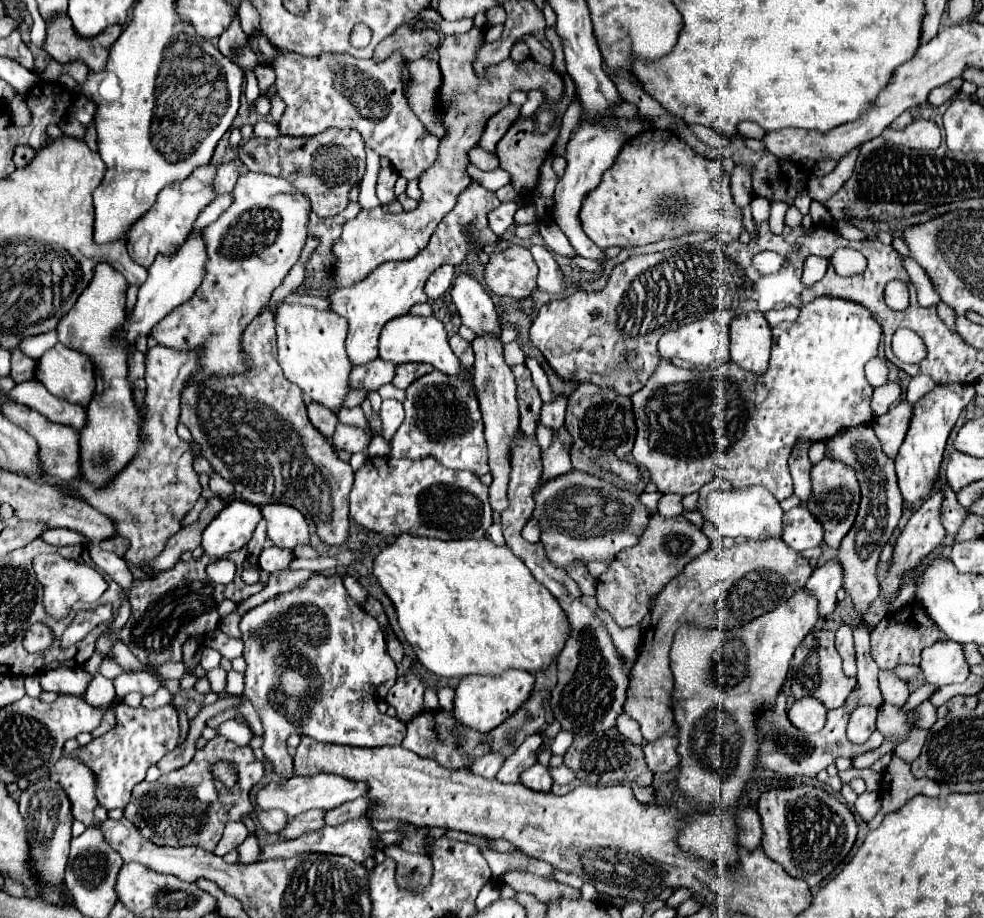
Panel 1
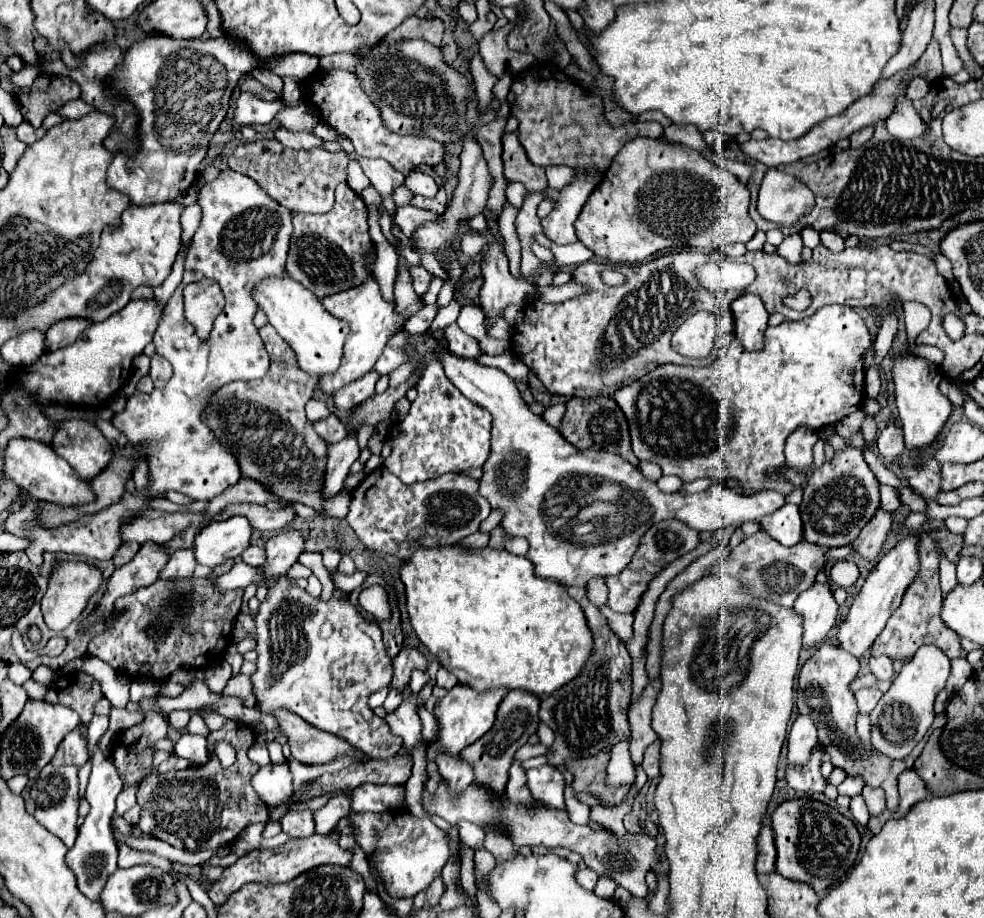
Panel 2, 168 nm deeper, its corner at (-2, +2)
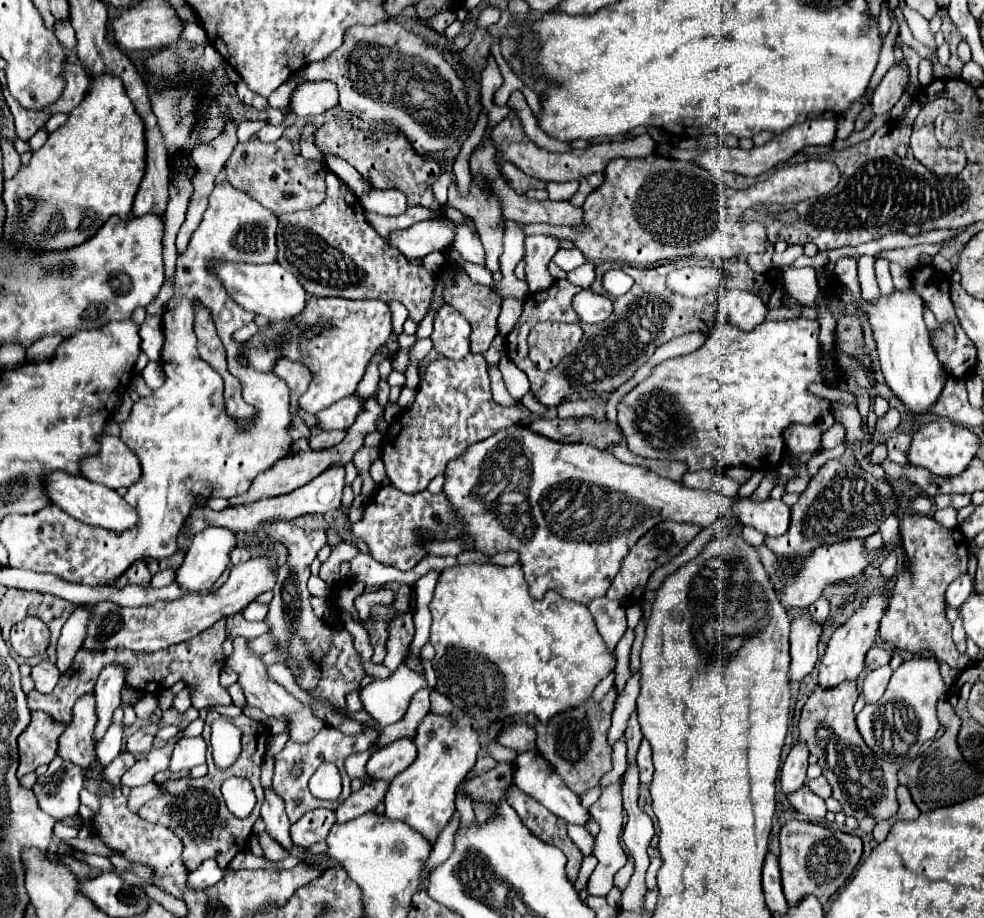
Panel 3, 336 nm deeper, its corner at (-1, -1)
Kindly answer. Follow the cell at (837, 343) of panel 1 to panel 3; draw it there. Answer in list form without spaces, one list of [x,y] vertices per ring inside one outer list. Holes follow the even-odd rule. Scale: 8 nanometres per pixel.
[[[782,319],[782,321],[764,321],[760,323],[754,331],[744,333],[738,331],[738,327],[732,325],[724,325],[724,327],[716,327],[710,337],[706,339],[706,343],[688,355],[682,357],[674,357],[668,359],[660,365],[656,365],[652,369],[652,373],[640,383],[636,385],[630,393],[626,393],[618,405],[618,425],[624,433],[624,439],[628,443],[628,449],[640,457],[646,459],[666,459],[666,461],[684,461],[688,465],[688,471],[702,471],[702,469],[714,469],[714,471],[726,471],[730,467],[750,467],[756,471],[766,471],[766,469],[774,469],[782,463],[784,459],[784,429],[788,425],[794,423],[802,423],[802,425],[814,425],[820,415],[824,411],[830,411],[832,403],[828,399],[822,399],[814,393],[810,393],[810,383],[824,383],[822,379],[822,353],[820,353],[820,323],[818,321],[810,321],[810,319]]]

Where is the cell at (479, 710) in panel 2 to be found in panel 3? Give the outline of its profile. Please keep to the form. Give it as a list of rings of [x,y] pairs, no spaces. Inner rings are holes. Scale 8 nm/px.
[[[430,711],[420,723],[414,743],[418,747],[418,757],[388,785],[384,815],[412,825],[416,831],[430,837],[430,843],[434,843],[436,835],[444,829],[454,811],[456,787],[464,781],[478,759],[482,749],[482,731],[474,729],[472,719],[466,715],[438,715]]]

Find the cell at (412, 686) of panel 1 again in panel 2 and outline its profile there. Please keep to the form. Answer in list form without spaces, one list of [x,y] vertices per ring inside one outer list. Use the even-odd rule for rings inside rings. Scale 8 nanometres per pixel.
[[[403,644],[401,652],[393,658],[393,680],[391,680],[391,686],[401,690],[405,684],[409,684],[411,672],[415,668],[425,670],[427,668],[427,658],[415,646]]]

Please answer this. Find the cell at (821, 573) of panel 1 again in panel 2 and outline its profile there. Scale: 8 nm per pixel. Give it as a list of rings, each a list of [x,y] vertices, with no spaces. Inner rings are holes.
[[[815,582],[795,600],[793,610],[803,618],[803,648],[813,648],[833,628],[837,602],[827,586]]]

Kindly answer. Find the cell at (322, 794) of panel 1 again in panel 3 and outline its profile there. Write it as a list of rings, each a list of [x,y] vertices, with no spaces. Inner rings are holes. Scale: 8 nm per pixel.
[[[398,739],[384,749],[376,749],[368,763],[366,771],[372,779],[382,779],[382,781],[392,781],[398,773],[410,767],[416,759],[416,747],[412,739]]]

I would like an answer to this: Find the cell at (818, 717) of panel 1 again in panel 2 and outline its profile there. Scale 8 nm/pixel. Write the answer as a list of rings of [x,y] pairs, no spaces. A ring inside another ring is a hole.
[[[799,716],[787,738],[787,762],[795,766],[807,764],[813,748],[817,746],[817,728],[809,716]]]

